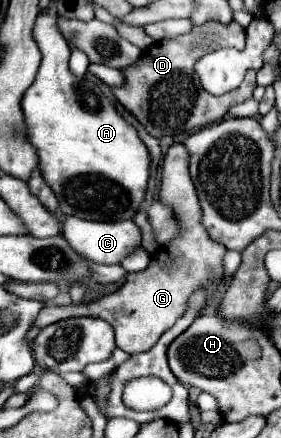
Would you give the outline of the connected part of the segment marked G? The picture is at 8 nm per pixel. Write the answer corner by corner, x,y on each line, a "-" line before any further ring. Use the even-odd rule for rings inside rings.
172,144
166,152
164,158
164,166
162,166
162,190
160,190
160,200
164,200
164,204
168,204
174,212
176,218
182,224
182,232
176,240
172,240
172,244
162,246
154,256
152,262
146,270
142,272
134,272
126,276
126,284
116,290
114,294
108,294
104,298
98,298
94,302
88,304
70,304
70,306
44,306
40,310
40,314
34,320
34,328
44,328
52,322
64,320
64,318
72,318
72,316
92,316
92,318
102,318
106,320
114,332
116,332
116,344
120,350
124,350
126,354
136,354
136,352
144,352
148,348
152,348
156,344
156,340
168,330
172,328
172,324
184,314
184,308
188,308
188,296
196,290
196,288
208,288
208,272
216,272
216,276
222,278
222,258
226,254
226,248
222,244
216,244
208,232
204,232
204,226
200,224
200,206
198,206
198,196
194,190
194,184
190,180
190,172
188,172
188,164
190,164
190,152
184,144

